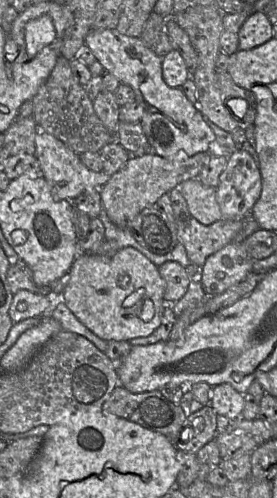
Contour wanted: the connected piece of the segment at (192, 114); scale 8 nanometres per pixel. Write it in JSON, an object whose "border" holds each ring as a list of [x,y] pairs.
{"border":[[[91,29],[85,38],[96,60],[120,83],[133,88],[136,99],[144,107],[140,123],[154,153],[167,159],[189,158],[201,152],[212,152],[216,135],[201,111],[185,95],[182,88],[169,86],[162,77],[162,57],[140,37],[130,37],[115,29]]]}

